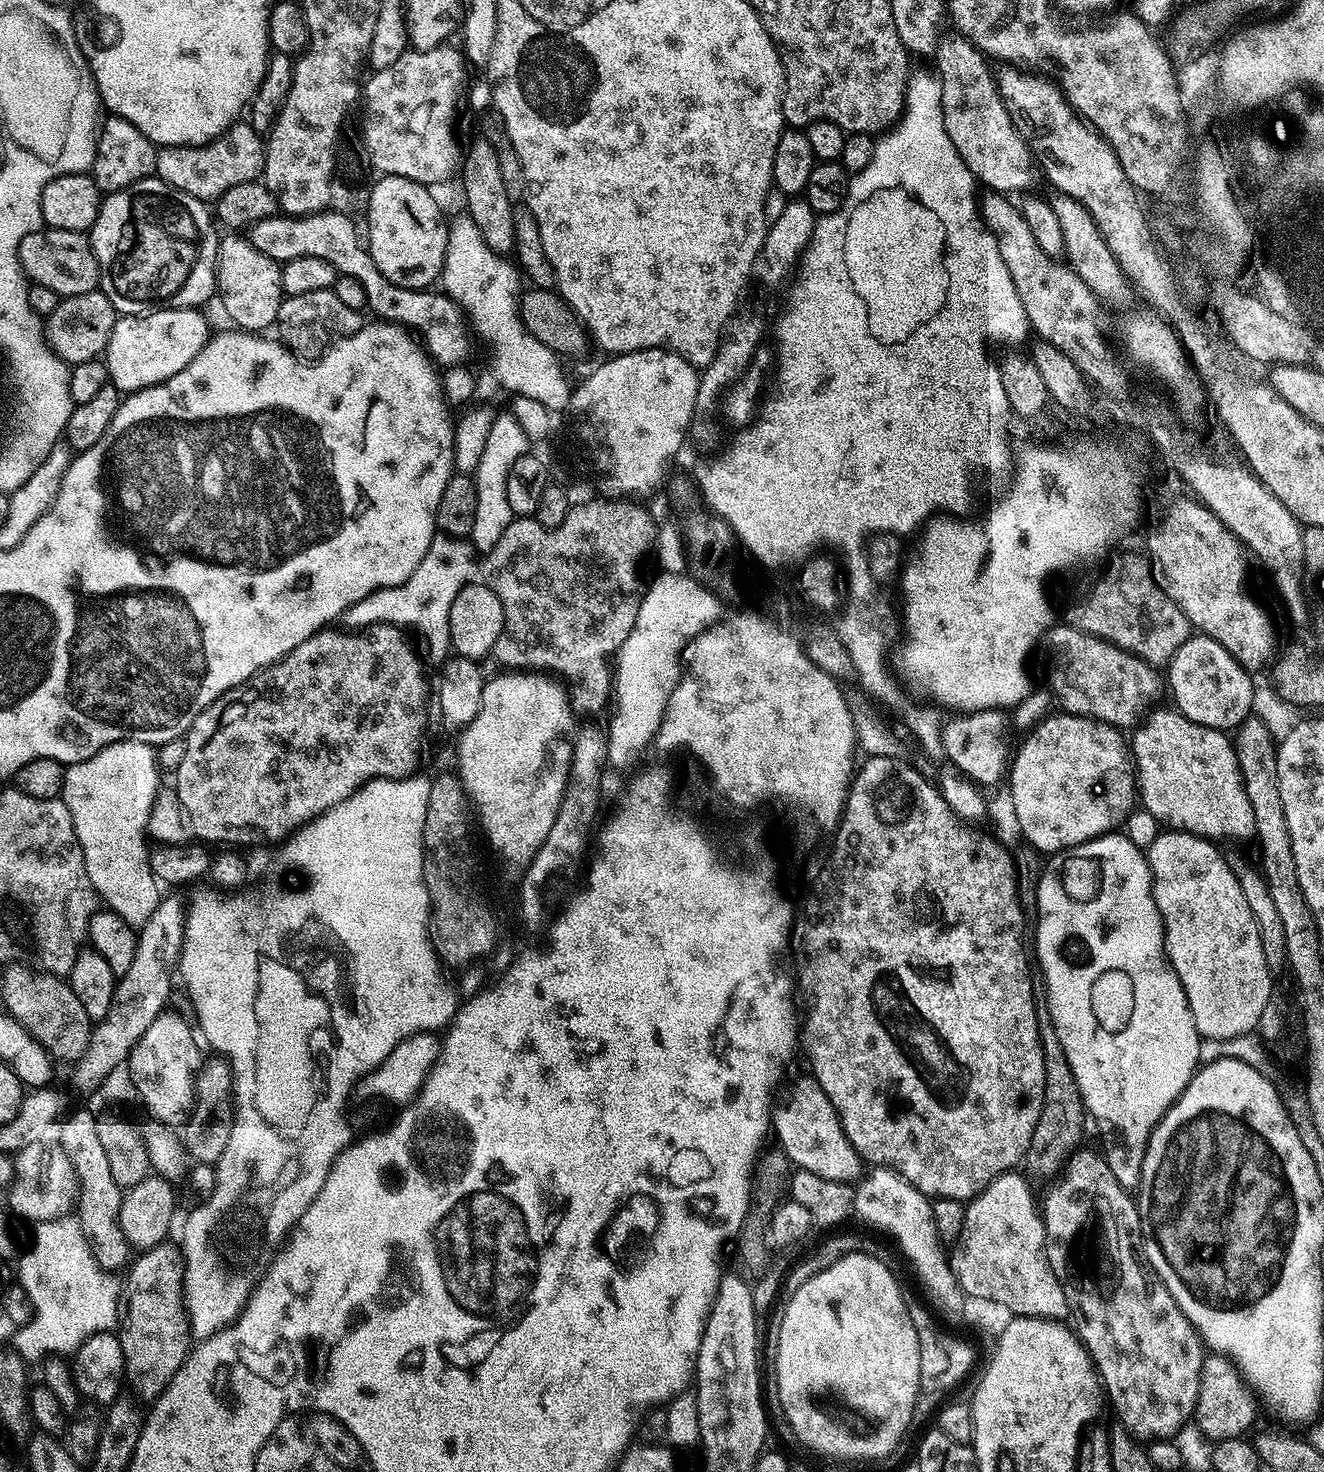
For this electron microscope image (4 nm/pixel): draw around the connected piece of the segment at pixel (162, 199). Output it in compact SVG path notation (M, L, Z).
M149 178L134 182L130 187L123 188L117 192L109 192L100 201L98 218L90 229L90 239L94 258L100 267L99 291L110 298L110 302L116 307L120 316L143 316L145 312L155 312L157 308L200 308L208 299L217 295L216 291L216 255L220 249L221 237L216 236L217 225L214 223L213 213L205 201L194 198L174 186L170 186L159 178Z

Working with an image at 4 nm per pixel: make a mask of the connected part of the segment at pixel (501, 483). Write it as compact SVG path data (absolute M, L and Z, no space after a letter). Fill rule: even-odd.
M504 410L504 413L496 414L490 432L486 437L486 448L482 452L481 461L474 473L477 488L477 509L474 511L473 530L470 535L470 543L477 553L487 554L502 538L502 530L510 526L513 514L510 510L510 502L506 499L506 482L510 474L510 466L518 462L518 458L529 455L530 441L526 430L522 428L512 416L511 411Z

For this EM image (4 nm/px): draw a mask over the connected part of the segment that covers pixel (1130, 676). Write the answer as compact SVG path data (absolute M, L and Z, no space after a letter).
M1067 622L1053 623L1046 633L1046 644L1047 640L1046 688L1069 716L1089 716L1113 728L1128 730L1152 706L1152 699L1159 694L1160 688L1162 692L1162 680L1156 677L1157 669L1153 665L1108 640L1080 632Z

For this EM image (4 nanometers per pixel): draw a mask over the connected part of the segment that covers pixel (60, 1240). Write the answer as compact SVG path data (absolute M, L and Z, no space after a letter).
M40 1226L36 1232L36 1241L29 1246L28 1249L23 1252L19 1257L20 1260L20 1276L18 1276L18 1282L26 1290L26 1294L30 1298L32 1303L32 1319L26 1324L21 1324L15 1329L16 1332L16 1345L14 1345L14 1351L27 1362L29 1365L39 1365L41 1362L48 1360L49 1358L64 1358L69 1354L75 1353L77 1348L82 1346L82 1342L86 1342L86 1338L90 1338L94 1334L99 1332L110 1332L117 1327L118 1317L120 1315L120 1301L122 1299L121 1293L117 1291L118 1284L115 1284L111 1280L111 1275L106 1274L105 1269L101 1268L100 1264L97 1263L96 1259L92 1257L92 1247L88 1245L88 1239L84 1237L83 1232L80 1231L79 1227L72 1226L72 1228L52 1228L56 1226Z

